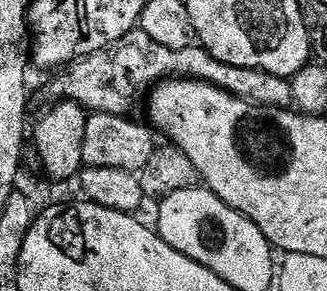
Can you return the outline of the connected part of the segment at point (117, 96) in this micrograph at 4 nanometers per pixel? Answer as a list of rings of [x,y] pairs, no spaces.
[[[142,30],[125,34],[117,38],[117,42],[93,54],[72,60],[62,71],[52,76],[55,77],[48,82],[47,89],[43,92],[47,102],[72,100],[91,114],[104,112],[114,116],[127,116],[134,113],[131,111],[142,100],[144,103],[145,97],[156,84],[172,78],[205,80],[208,84],[215,84],[251,104],[264,104],[266,108],[286,108],[291,104],[290,79],[274,76],[260,68],[229,66],[229,62],[221,62],[210,56],[202,46],[169,50],[169,46],[153,42],[153,38],[149,38],[149,34]]]

